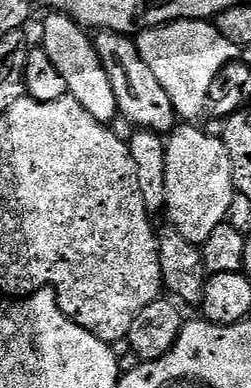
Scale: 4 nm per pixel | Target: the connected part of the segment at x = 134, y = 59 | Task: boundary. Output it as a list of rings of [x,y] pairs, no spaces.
[[[100,38],[94,40],[95,50],[99,54],[100,62],[107,70],[108,78],[111,80],[112,90],[118,99],[118,111],[121,119],[135,124],[138,130],[169,134],[176,127],[176,113],[172,98],[164,94],[164,86],[156,82],[156,74],[148,70],[148,66],[140,58],[137,43],[130,38],[114,38],[111,44],[105,44]]]

